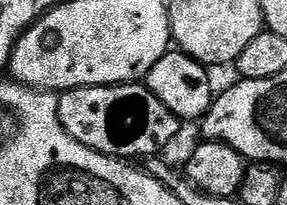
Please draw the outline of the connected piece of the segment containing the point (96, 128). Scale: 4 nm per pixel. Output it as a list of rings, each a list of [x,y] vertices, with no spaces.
[[[144,83],[84,85],[64,90],[57,98],[57,114],[63,127],[76,141],[118,159],[156,157],[183,128],[176,115],[167,111]]]

